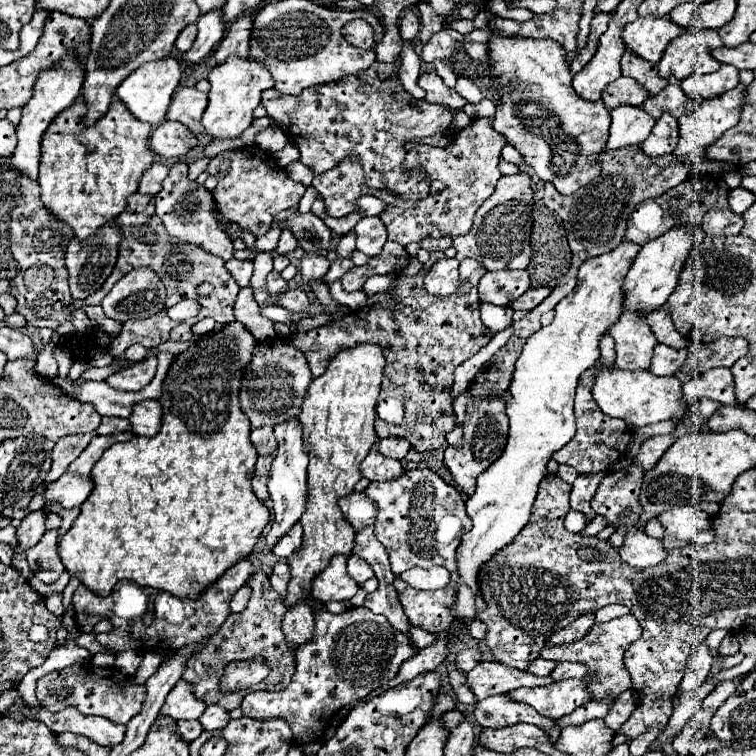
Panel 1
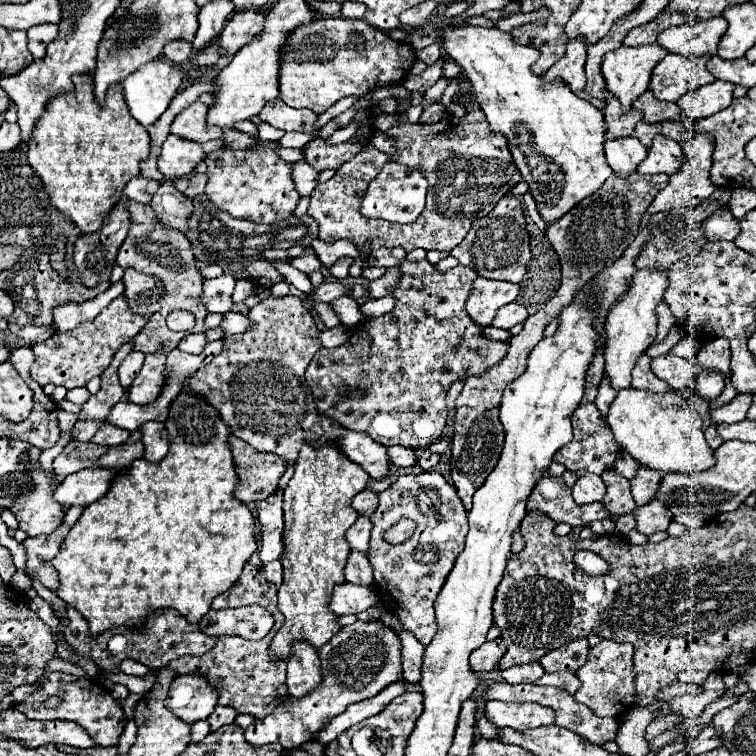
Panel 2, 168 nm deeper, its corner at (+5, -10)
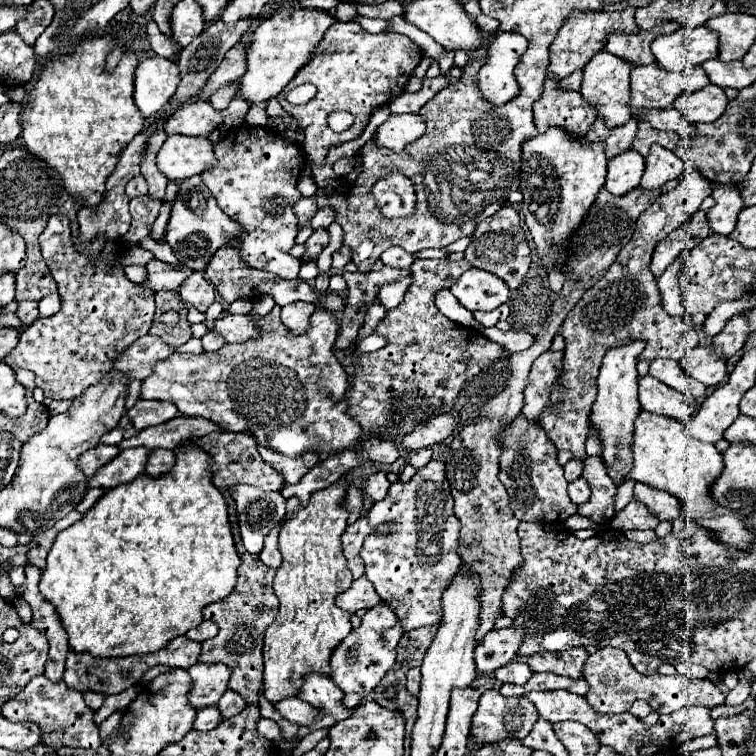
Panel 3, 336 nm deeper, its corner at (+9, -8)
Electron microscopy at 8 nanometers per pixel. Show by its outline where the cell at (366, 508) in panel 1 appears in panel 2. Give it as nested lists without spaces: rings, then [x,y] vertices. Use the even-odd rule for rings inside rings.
[[[368,489],[360,491],[360,493],[352,499],[352,507],[354,507],[354,511],[356,511],[358,515],[370,517],[370,515],[374,513],[374,509],[378,507],[378,505],[376,505],[376,493],[372,493],[372,491],[368,491]]]

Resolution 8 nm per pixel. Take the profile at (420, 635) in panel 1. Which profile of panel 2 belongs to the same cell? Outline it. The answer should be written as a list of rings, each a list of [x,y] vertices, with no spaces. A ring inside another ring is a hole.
[[[484,715],[478,717],[476,727],[478,727],[478,731],[480,731],[482,737],[486,737],[486,739],[494,739],[494,737],[496,737],[496,727],[494,727],[494,725],[484,717]]]

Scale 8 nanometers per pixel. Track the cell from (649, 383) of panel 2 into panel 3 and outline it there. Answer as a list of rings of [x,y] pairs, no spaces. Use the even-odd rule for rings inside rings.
[[[650,375],[640,379],[640,407],[642,411],[672,417],[686,425],[688,421],[692,421],[698,409],[696,399],[690,399],[688,395],[662,385],[660,381],[654,381],[654,377]]]

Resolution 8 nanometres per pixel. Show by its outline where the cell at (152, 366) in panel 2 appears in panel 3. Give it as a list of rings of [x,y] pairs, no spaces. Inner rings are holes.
[[[276,305],[266,317],[252,319],[260,325],[262,337],[240,345],[224,345],[220,351],[194,353],[172,353],[168,359],[154,365],[154,375],[142,381],[142,399],[172,401],[186,417],[204,417],[218,423],[226,431],[252,433],[260,443],[270,449],[298,457],[306,451],[318,455],[332,455],[348,447],[356,447],[362,439],[362,429],[344,413],[344,393],[348,391],[348,375],[340,361],[334,357],[332,345],[338,335],[338,321],[334,313],[316,309],[310,319],[308,333],[294,337],[280,321],[280,307]]]

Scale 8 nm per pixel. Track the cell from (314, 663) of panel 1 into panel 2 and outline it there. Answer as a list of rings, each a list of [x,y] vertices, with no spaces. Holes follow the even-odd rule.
[[[356,621],[348,627],[342,627],[328,643],[318,649],[318,655],[322,661],[320,685],[308,691],[308,695],[304,695],[302,699],[286,697],[272,715],[256,719],[244,731],[244,737],[250,745],[280,743],[288,751],[298,749],[304,743],[314,741],[316,735],[348,705],[370,699],[390,683],[402,679],[400,639],[392,629],[384,627],[380,621]]]

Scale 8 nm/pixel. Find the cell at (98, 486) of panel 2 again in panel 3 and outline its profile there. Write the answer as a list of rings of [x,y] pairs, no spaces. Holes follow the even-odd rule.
[[[144,447],[120,451],[120,455],[114,461],[110,461],[108,465],[104,465],[96,473],[96,477],[88,481],[88,485],[90,487],[112,489],[112,487],[118,487],[122,483],[134,481],[138,475],[142,475],[146,471],[144,465],[148,461],[148,453],[152,453],[152,451],[144,449]]]

